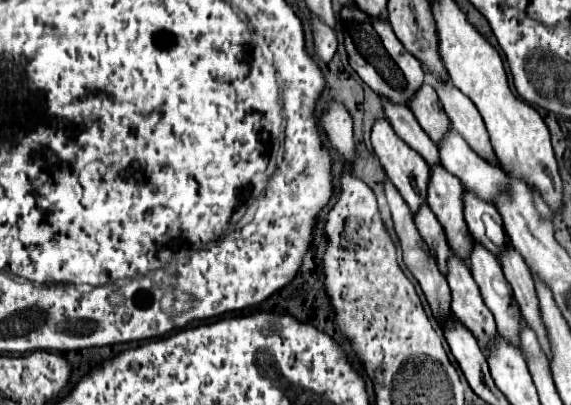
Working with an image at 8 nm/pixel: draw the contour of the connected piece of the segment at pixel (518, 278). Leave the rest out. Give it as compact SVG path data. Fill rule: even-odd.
M507 244L507 248L501 252L499 262L503 266L507 282L513 288L513 296L521 306L523 318L529 322L529 326L533 326L541 348L545 348L545 354L549 354L549 338L545 338L545 330L541 330L541 310L537 310L537 290L533 290L533 278L529 274L529 268L511 244Z

